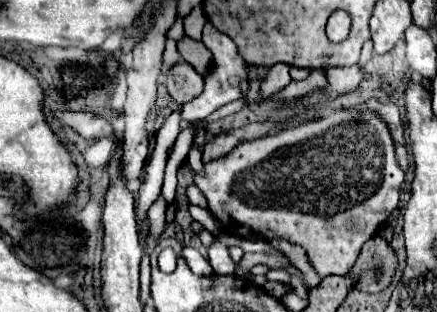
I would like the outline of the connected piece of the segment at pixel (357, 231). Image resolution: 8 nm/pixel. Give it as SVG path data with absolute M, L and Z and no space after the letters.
M340 109L326 117L286 127L274 135L236 145L228 155L204 163L204 173L194 175L194 185L204 193L208 211L218 219L220 231L246 239L286 239L306 249L306 257L320 279L330 275L346 275L362 245L376 233L378 225L396 209L404 171L398 165L390 127L374 111Z

